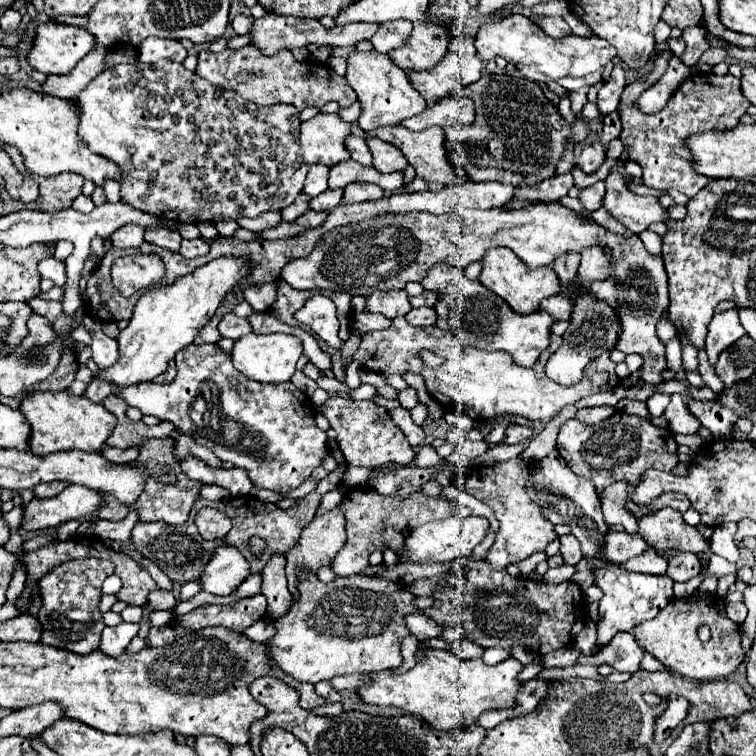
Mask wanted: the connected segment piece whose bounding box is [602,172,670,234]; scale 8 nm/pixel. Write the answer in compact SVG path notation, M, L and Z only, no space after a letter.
M610 172L604 182L606 193L602 206L630 232L640 234L650 224L666 222L670 218L668 210L662 208L658 198L630 194L630 190L626 190L626 180L620 173Z

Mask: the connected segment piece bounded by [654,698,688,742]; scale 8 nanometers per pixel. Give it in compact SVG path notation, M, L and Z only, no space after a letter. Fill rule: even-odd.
M670 698L666 712L656 720L656 732L654 738L662 742L688 714L688 702L684 698Z

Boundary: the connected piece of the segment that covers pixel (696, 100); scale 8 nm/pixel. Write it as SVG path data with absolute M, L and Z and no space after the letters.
M660 52L652 62L652 66L654 66L652 72L646 78L638 78L636 82L632 82L630 86L624 88L622 100L620 100L620 118L622 118L620 140L624 142L624 146L628 146L630 158L634 158L642 166L642 172L644 172L642 182L646 182L646 186L660 188L660 190L676 188L692 198L708 182L706 182L706 178L702 178L702 176L694 174L694 170L690 170L690 156L682 148L684 138L688 138L690 134L696 134L696 132L728 130L730 126L736 126L738 118L746 112L750 102L746 102L746 98L742 96L740 80L734 78L732 74L726 74L726 76L694 74L686 82L680 84L680 88L672 94L672 98L668 100L664 110L660 110L658 114L652 114L652 116L642 114L634 106L634 100L646 88L650 88L654 82L658 82L658 78L662 76L662 70L668 68L670 56L672 56L670 52Z

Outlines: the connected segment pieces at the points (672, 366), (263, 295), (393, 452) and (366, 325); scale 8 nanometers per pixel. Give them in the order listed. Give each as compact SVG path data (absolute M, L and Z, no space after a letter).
M677 336L666 342L666 360L668 368L674 372L678 372L682 366L682 347Z
M276 282L250 286L244 290L244 298L246 298L246 302L250 302L254 312L268 312L268 308L272 306L272 302L276 298Z
M330 396L318 410L330 426L336 430L336 440L338 446L346 458L348 464L352 466L366 466L366 468L380 468L384 464L398 464L406 466L414 460L414 450L408 444L406 436L402 430L392 422L390 414L386 408L376 406L372 400L344 400L340 396Z
M372 312L352 314L350 318L350 328L358 334L366 334L372 330L386 330L386 326L390 326L390 320L382 318L380 314L372 314Z

